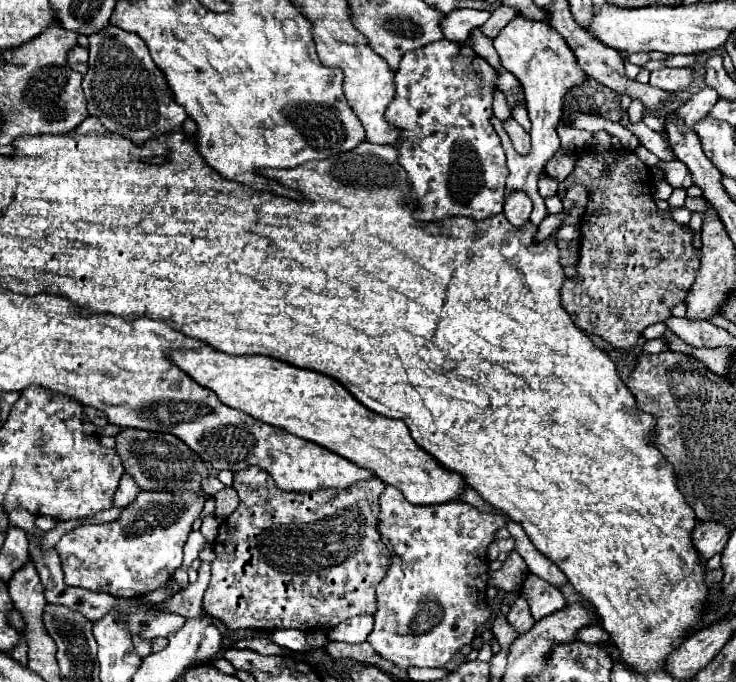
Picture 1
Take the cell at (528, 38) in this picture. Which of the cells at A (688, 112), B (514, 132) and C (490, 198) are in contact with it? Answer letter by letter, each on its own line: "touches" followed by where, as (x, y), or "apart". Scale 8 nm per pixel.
A: apart
B: touches (513, 144)
C: touches (502, 149)

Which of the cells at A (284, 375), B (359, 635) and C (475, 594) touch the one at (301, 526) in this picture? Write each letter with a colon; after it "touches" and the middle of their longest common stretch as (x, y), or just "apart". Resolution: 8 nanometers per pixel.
A: touches (380, 479)
B: touches (351, 617)
C: touches (386, 546)

